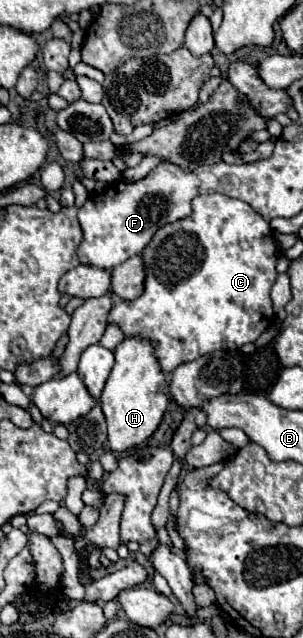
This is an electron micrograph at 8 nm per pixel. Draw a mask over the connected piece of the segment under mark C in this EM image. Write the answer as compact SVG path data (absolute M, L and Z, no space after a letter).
M204 194L204 196L194 198L194 202L192 202L192 214L188 218L182 218L178 222L172 222L172 224L162 226L154 234L154 238L150 240L150 244L144 248L142 258L144 258L144 264L146 264L146 282L144 282L142 296L138 296L136 300L130 300L130 302L118 302L110 310L108 320L112 324L118 324L122 328L122 332L128 334L128 336L140 336L140 338L152 338L152 340L156 340L158 342L156 356L158 356L164 372L172 372L182 362L192 362L192 360L196 360L196 358L200 358L204 354L210 354L214 350L236 350L236 348L240 348L240 346L244 346L248 342L256 342L256 338L274 320L272 300L270 300L270 288L272 288L272 284L276 282L276 276L278 276L276 274L276 258L278 258L276 242L274 242L270 224L264 218L260 218L260 214L256 214L252 210L252 206L248 206L242 200L236 200L236 198L230 198L230 196L224 196L224 194Z

